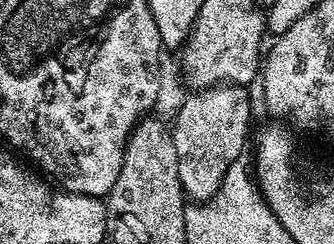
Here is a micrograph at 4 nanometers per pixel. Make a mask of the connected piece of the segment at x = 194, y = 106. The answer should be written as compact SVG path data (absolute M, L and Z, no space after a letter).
M226 84L213 86L209 90L190 93L189 99L177 110L171 121L171 133L175 144L175 156L179 160L179 180L185 190L186 199L200 204L207 201L223 184L223 176L229 165L242 157L245 148L245 136L249 132L249 93L244 86Z

